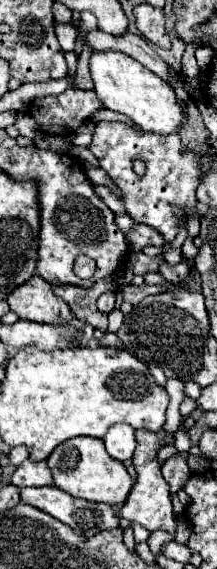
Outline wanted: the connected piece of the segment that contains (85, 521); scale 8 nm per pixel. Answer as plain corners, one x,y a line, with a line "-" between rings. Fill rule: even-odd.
44,486
44,488
22,488
20,490
20,498
22,502
30,504
30,506
36,506
40,508
42,512
58,518
60,522
68,524
78,536
84,536
84,538
90,538
98,532
104,532
104,530
112,530
118,526
118,518
114,516
112,508
108,504
98,504
98,502
86,502
82,498
74,498
66,492
62,492
60,488
56,486

